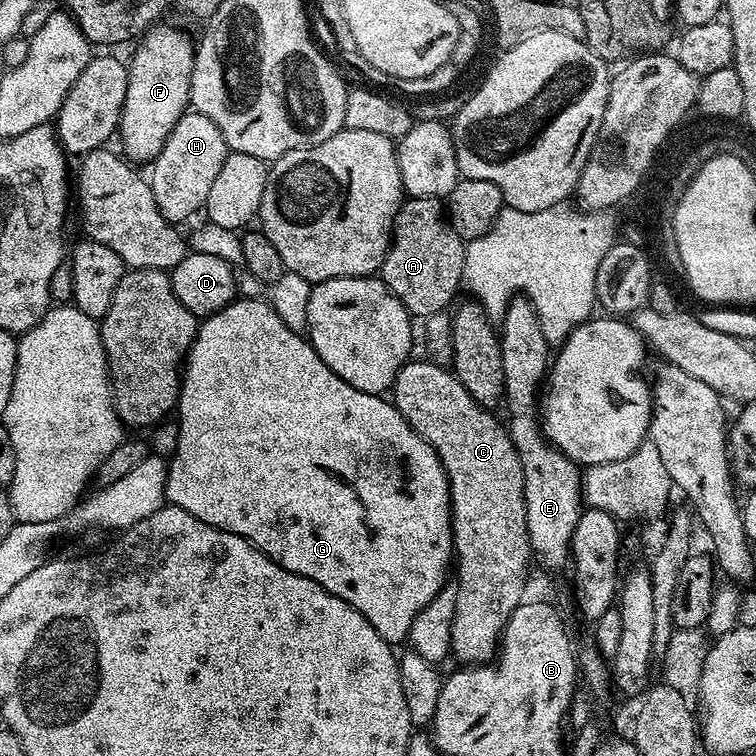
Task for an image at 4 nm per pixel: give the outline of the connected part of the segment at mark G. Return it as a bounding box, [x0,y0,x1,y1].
[167,298,454,646]

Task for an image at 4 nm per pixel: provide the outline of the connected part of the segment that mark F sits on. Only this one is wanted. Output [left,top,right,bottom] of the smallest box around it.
[118,23,196,162]

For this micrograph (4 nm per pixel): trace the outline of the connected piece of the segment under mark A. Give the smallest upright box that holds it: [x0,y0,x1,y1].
[379,196,466,317]

